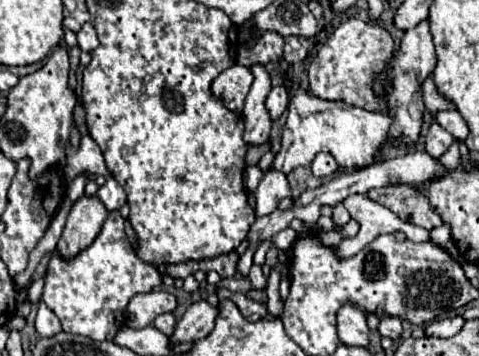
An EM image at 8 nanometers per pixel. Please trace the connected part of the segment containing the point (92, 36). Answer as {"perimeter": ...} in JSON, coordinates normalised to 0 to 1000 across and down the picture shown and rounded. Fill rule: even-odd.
{"perimeter":[[[175,65],[161,93],[163,129],[171,143],[192,149],[205,129],[207,115],[192,65]]]}

